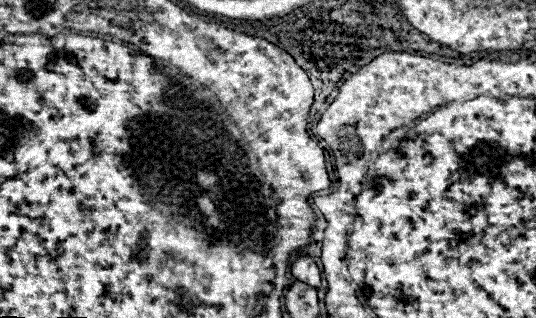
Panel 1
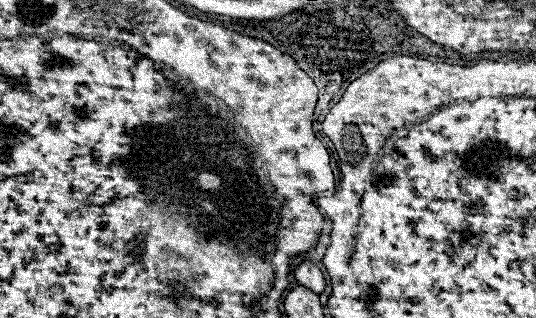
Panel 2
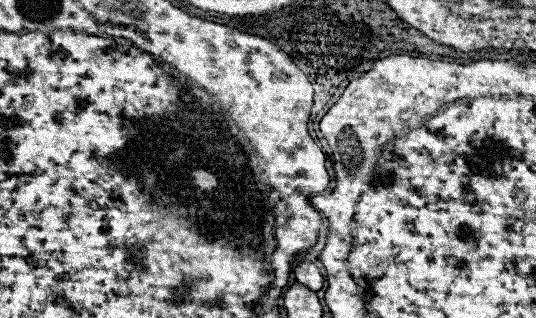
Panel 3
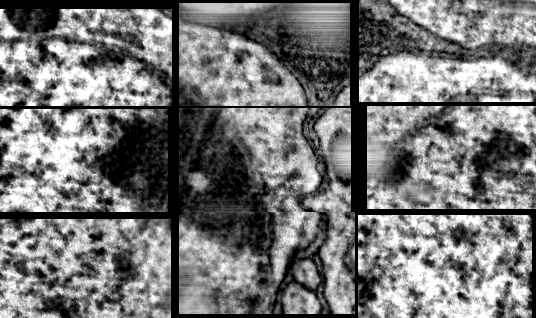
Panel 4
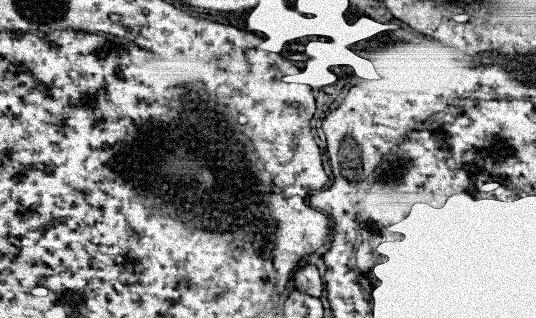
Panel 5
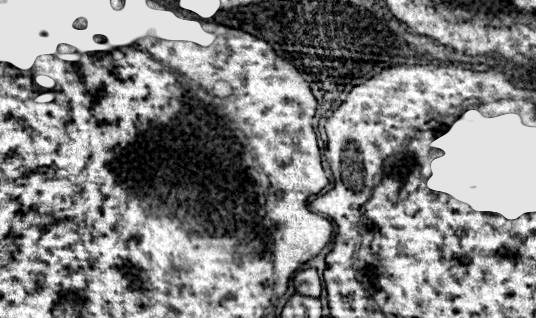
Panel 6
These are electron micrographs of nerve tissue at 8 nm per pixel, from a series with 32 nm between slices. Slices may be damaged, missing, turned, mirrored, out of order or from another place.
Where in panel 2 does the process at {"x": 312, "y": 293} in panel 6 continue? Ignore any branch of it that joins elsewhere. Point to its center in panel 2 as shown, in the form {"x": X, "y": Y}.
{"x": 307, "y": 274}

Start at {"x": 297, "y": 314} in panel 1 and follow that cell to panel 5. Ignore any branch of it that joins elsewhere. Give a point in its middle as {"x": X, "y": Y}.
{"x": 303, "y": 312}

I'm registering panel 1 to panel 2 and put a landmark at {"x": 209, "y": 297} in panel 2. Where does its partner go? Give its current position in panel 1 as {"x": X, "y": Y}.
{"x": 213, "y": 301}

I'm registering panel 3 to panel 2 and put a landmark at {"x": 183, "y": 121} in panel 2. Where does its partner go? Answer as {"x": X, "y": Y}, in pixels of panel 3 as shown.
{"x": 177, "y": 113}

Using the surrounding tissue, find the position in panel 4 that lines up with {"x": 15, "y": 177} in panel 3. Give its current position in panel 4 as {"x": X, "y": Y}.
{"x": 3, "y": 179}

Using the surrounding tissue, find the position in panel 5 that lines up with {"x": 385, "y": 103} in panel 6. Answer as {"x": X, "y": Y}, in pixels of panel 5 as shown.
{"x": 383, "y": 104}

